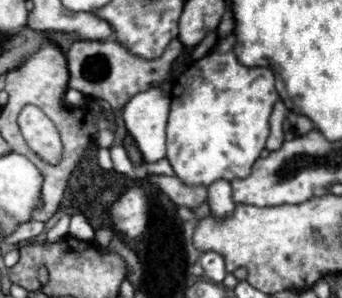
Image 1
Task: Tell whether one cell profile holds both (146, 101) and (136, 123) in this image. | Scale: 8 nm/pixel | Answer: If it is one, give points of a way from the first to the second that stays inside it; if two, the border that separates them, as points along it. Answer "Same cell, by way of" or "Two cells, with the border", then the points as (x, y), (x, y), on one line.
Same cell, by way of (132, 110)

